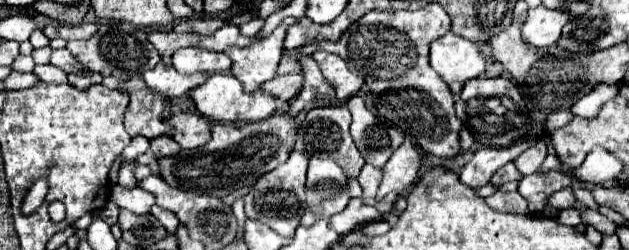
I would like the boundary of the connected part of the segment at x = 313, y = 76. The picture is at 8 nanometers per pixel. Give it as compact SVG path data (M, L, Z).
M300 55L298 61L300 61L300 65L302 65L304 85L302 85L300 93L294 97L294 101L290 101L288 113L290 113L292 117L296 117L296 115L298 115L302 109L306 109L310 103L318 103L318 101L320 101L320 99L318 99L320 93L326 95L324 101L330 101L330 103L334 103L334 105L340 107L342 101L338 101L336 97L332 97L332 89L328 89L330 85L328 85L326 79L322 77L322 73L320 73L316 61L314 61L312 57L308 57L308 55Z

